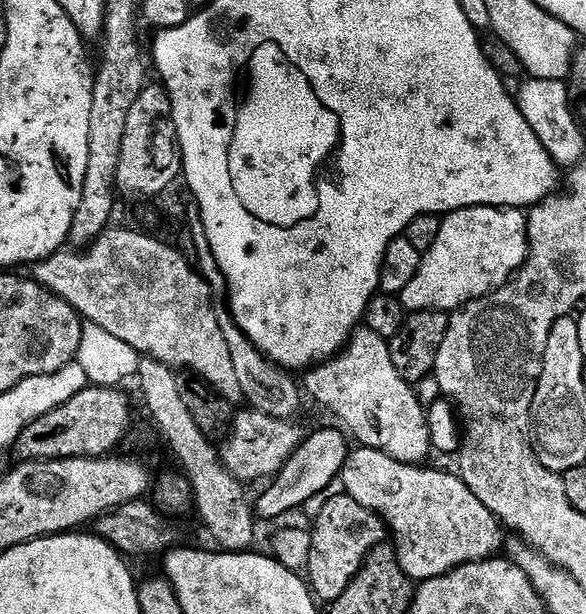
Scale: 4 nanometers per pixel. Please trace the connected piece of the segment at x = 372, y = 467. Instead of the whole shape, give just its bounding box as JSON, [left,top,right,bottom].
[352,447,504,583]

